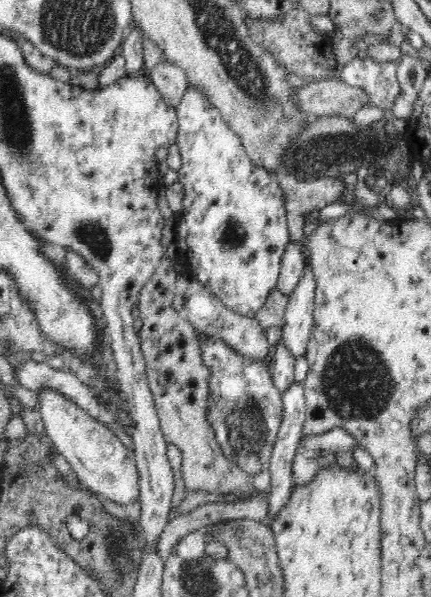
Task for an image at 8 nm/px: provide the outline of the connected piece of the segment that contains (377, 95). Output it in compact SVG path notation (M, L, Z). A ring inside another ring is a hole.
M371 57L353 58L341 66L341 78L347 85L365 90L369 101L382 110L391 109L400 87L397 63L379 63Z

